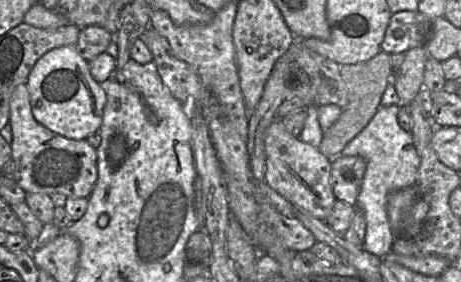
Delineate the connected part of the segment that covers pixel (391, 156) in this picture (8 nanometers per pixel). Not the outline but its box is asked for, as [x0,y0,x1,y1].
[340,105,420,259]

